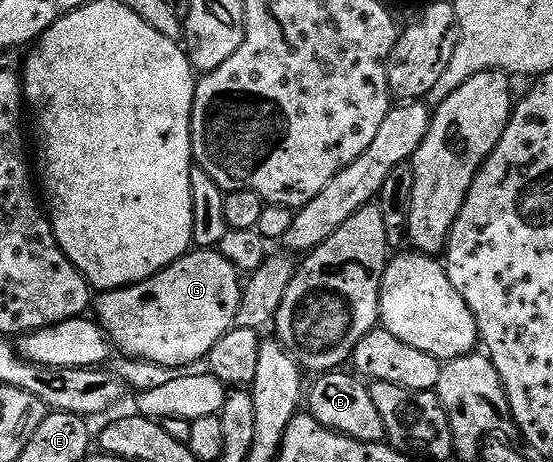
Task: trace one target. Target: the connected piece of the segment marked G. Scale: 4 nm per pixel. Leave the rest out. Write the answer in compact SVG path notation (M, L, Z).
M195 248L147 281L99 292L92 313L123 358L184 368L205 360L219 339L235 328L242 287L238 270L222 253Z

